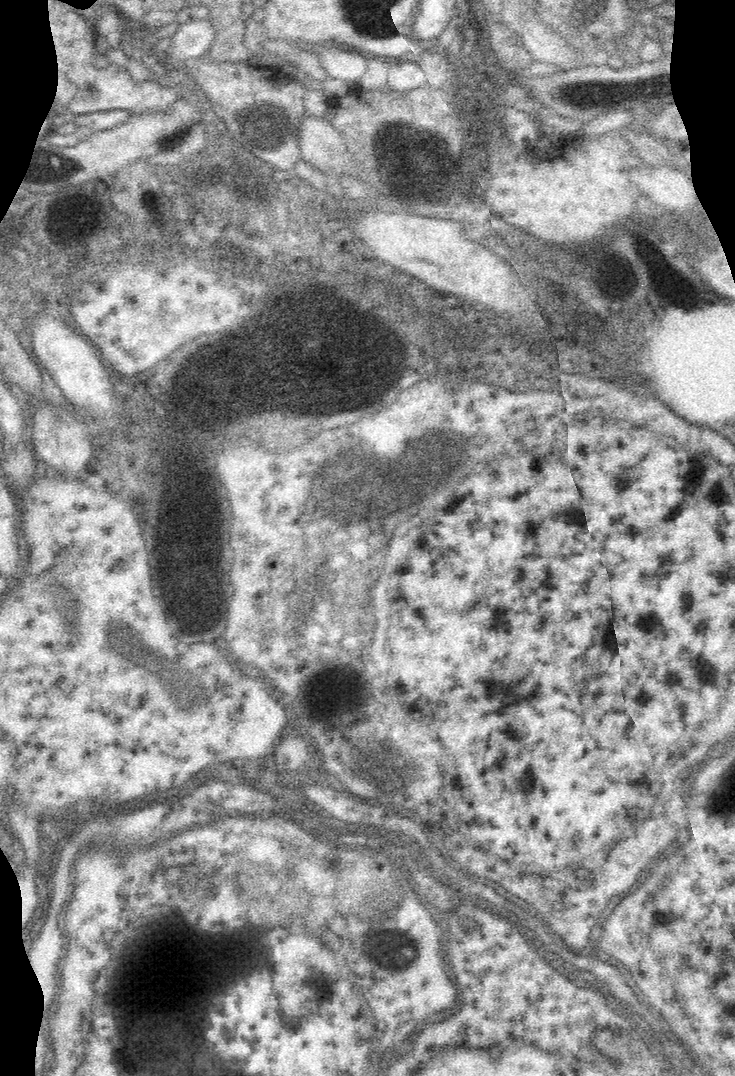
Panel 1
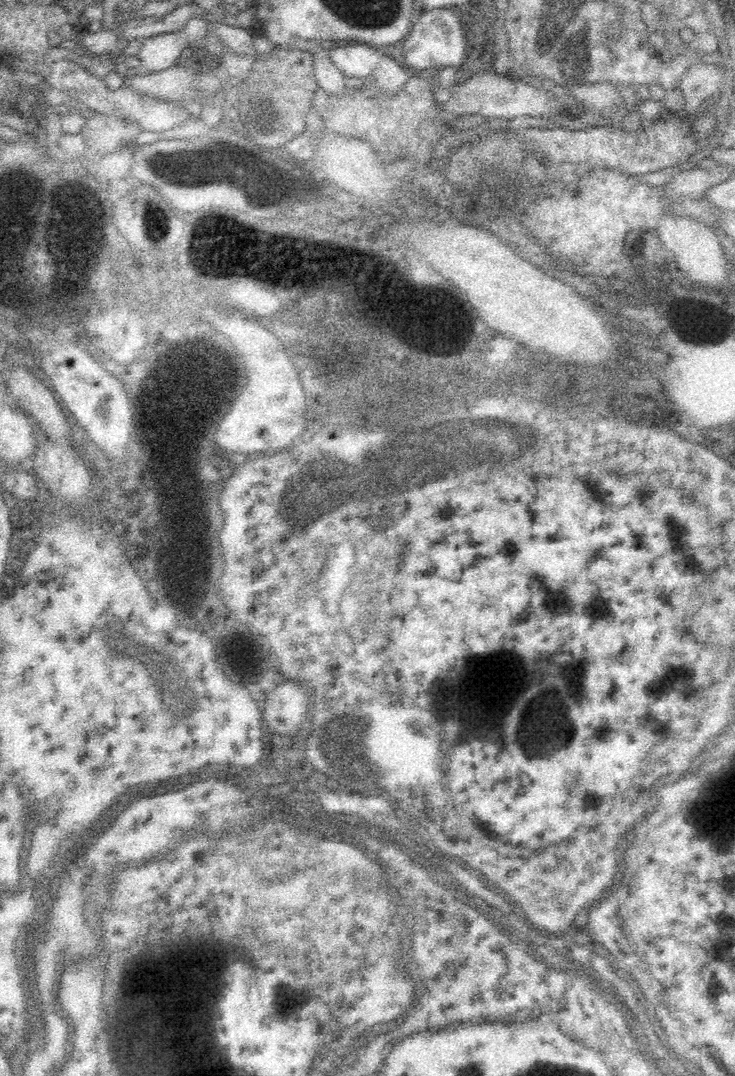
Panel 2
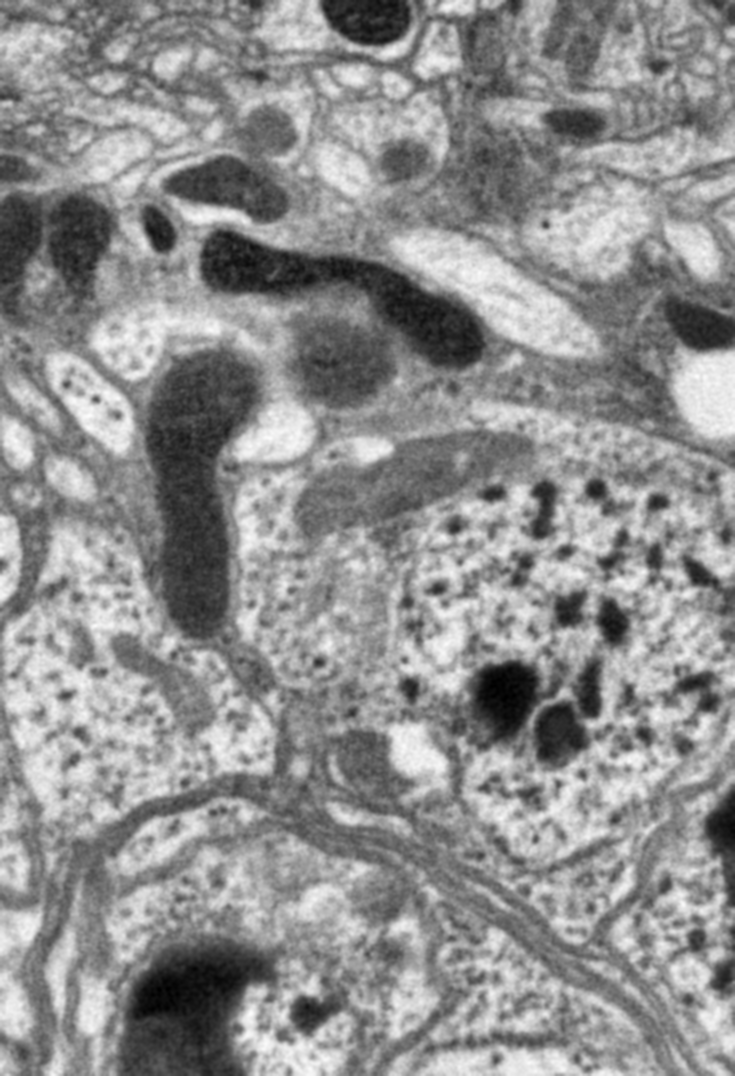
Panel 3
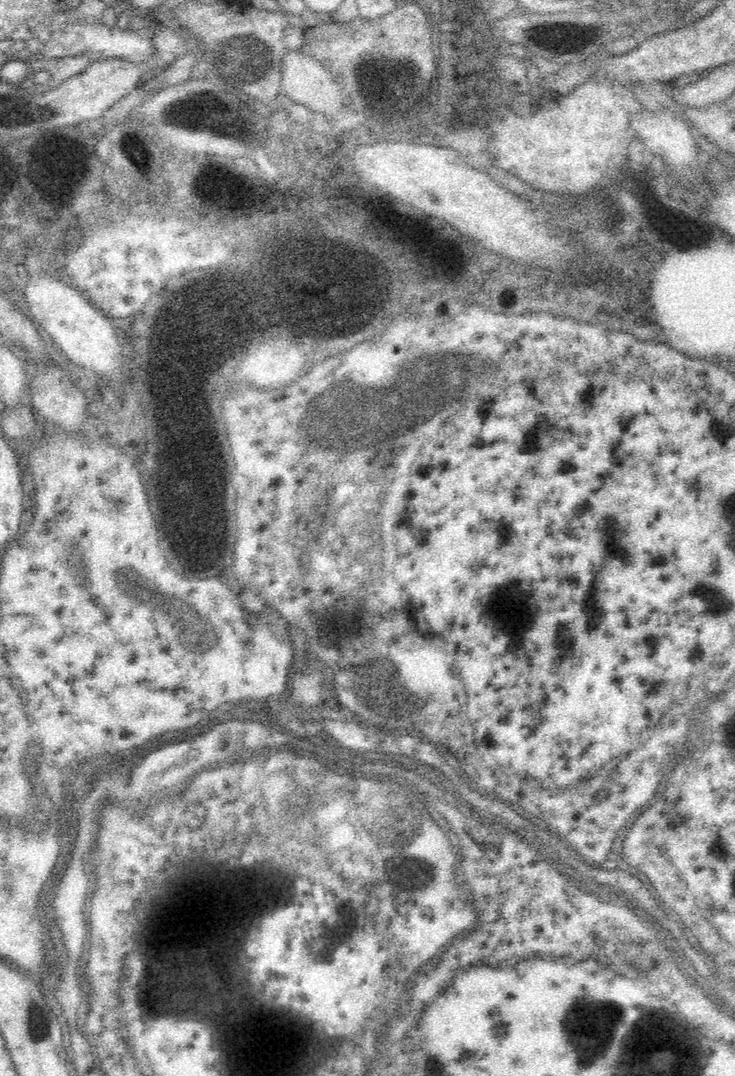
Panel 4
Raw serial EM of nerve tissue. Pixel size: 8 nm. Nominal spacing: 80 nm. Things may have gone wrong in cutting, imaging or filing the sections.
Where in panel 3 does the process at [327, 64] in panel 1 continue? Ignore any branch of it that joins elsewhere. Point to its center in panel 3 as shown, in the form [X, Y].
[355, 76]

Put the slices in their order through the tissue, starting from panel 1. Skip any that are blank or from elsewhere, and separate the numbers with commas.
1, 4, 3, 2

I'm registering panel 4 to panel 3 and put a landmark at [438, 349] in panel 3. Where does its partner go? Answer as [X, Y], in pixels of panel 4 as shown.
[425, 270]

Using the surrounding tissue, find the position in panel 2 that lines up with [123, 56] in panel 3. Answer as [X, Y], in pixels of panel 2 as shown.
[119, 37]

